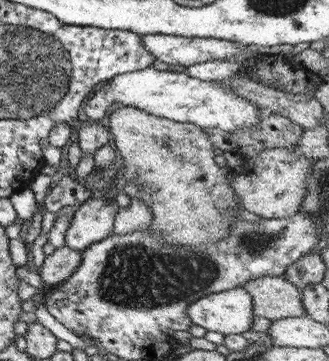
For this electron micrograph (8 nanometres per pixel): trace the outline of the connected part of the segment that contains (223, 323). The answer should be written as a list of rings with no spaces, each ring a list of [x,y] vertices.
[[[243,287],[210,294],[186,310],[192,324],[220,334],[242,334],[254,326],[252,296]]]

